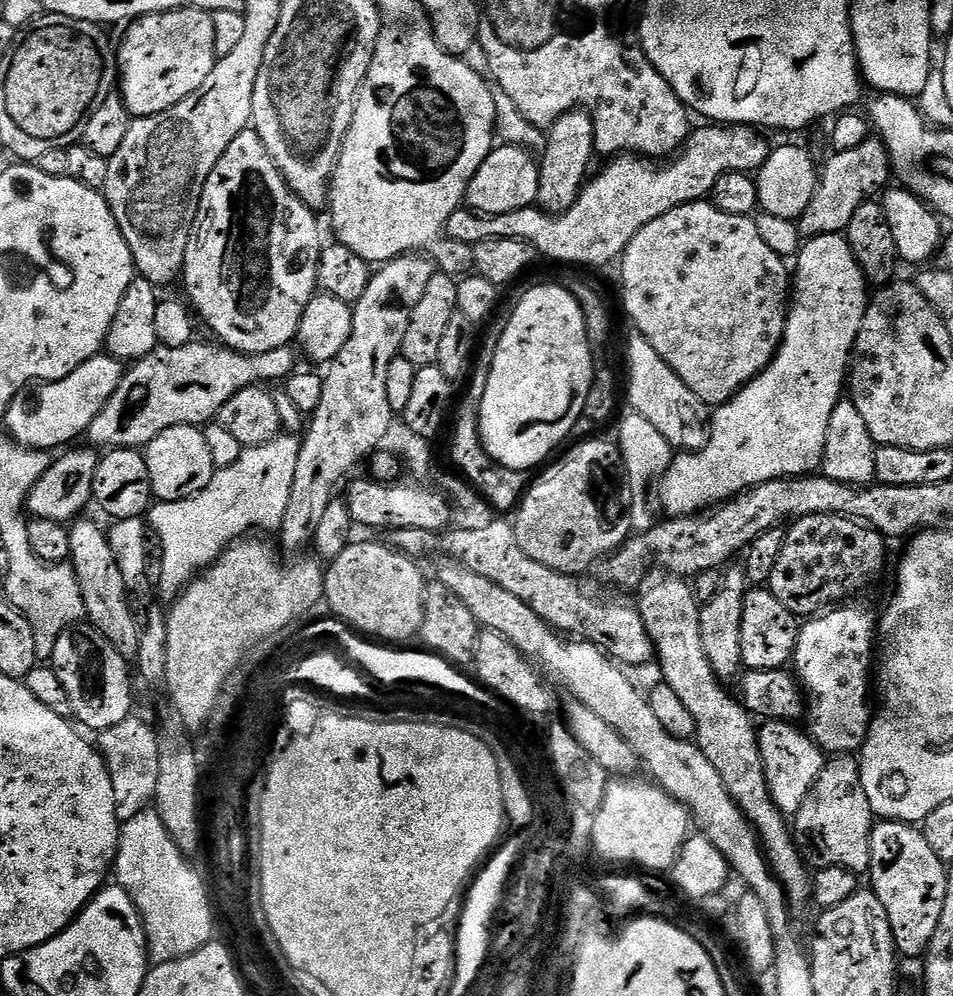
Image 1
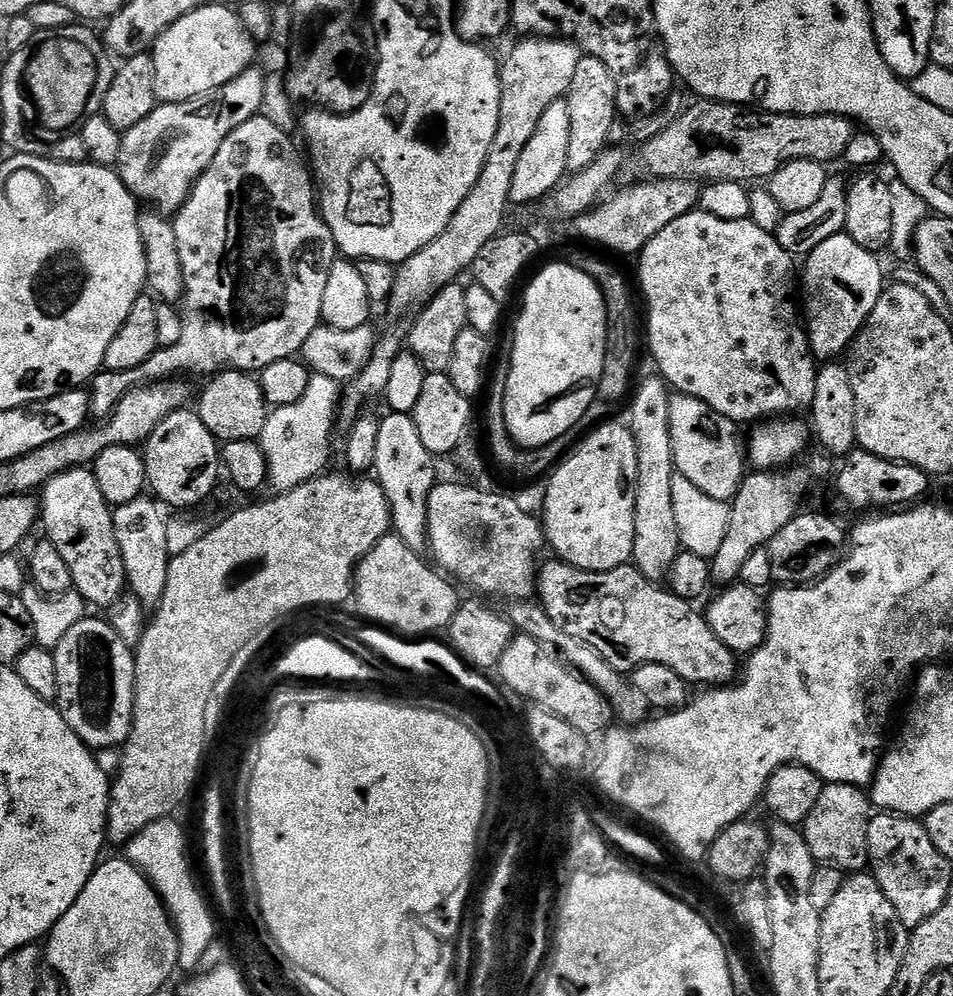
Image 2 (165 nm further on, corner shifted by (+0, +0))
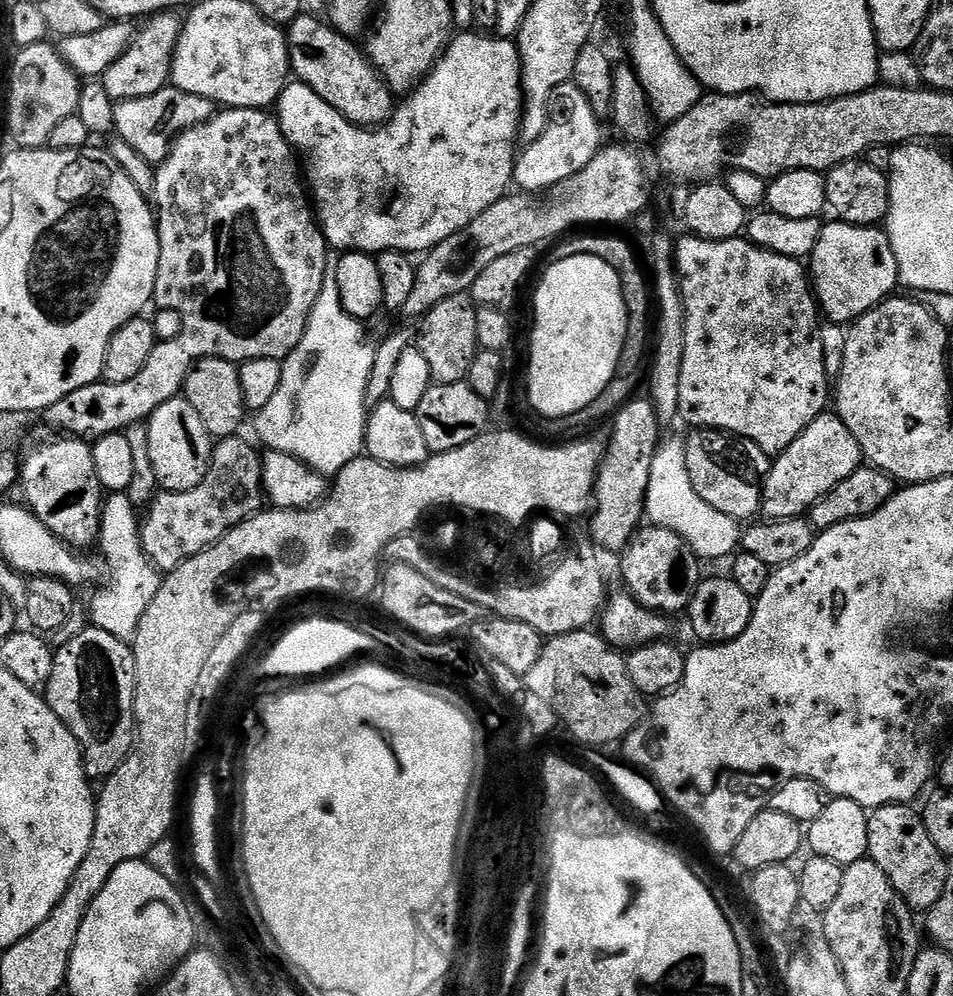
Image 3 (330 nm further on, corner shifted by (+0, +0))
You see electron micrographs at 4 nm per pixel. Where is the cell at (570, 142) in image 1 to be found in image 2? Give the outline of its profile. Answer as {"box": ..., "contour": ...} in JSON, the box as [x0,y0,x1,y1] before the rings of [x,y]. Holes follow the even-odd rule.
{"box":[566,55,618,173],"contour":[[[581,55],[566,99],[570,114],[568,166],[573,173],[578,173],[592,165],[609,147],[608,139],[612,136],[612,127],[615,126],[616,120],[618,121],[614,74],[610,74],[610,70],[606,70],[606,66],[598,62],[598,58]]]}

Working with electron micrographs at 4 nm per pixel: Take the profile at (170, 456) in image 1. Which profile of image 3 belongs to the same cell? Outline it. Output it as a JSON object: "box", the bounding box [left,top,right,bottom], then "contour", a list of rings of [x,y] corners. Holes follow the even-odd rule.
{"box":[146,398,214,492],"contour":[[[183,398],[162,402],[146,423],[150,438],[150,462],[154,465],[157,485],[166,492],[194,490],[194,486],[206,478],[214,447],[214,438],[206,426],[202,426],[202,418],[198,418],[194,406]]]}

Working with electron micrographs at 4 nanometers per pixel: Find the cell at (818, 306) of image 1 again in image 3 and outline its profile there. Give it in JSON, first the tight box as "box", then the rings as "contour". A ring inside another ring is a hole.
{"box":[810,223,900,326],"contour":[[[831,223],[824,224],[822,234],[812,251],[810,283],[823,315],[831,323],[848,326],[895,293],[892,291],[900,284],[898,262],[883,227]]]}

